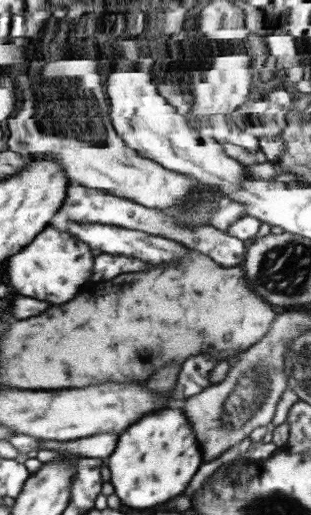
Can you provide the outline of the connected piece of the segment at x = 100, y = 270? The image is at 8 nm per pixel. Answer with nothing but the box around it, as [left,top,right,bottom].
[92,253,148,282]

